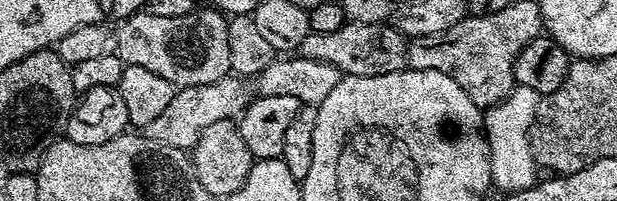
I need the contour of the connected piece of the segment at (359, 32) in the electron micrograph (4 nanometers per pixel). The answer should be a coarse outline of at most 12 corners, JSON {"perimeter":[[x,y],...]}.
{"perimeter":[[385,24],[311,32],[300,54],[347,76],[407,67],[407,36]]}

